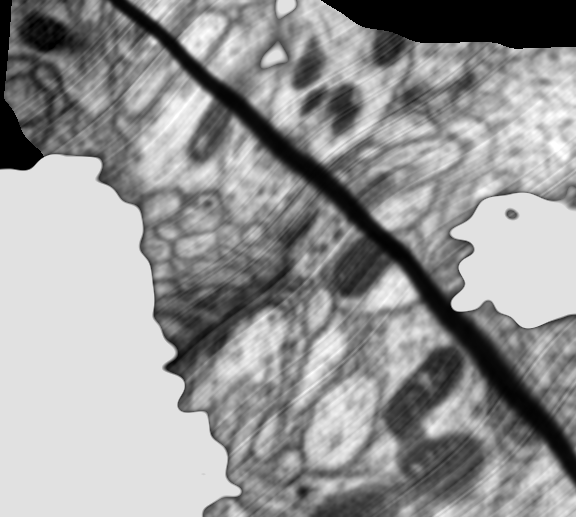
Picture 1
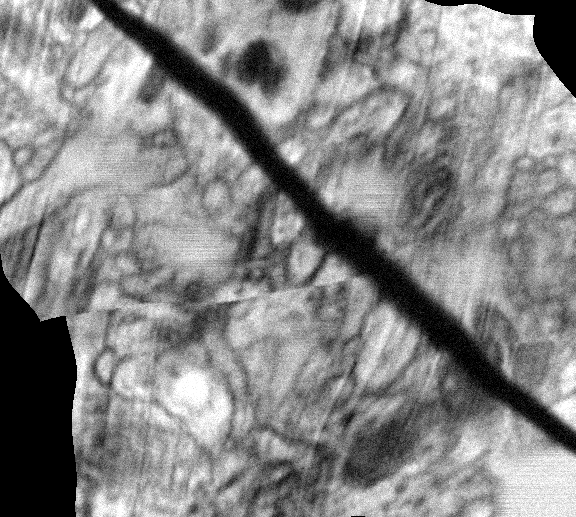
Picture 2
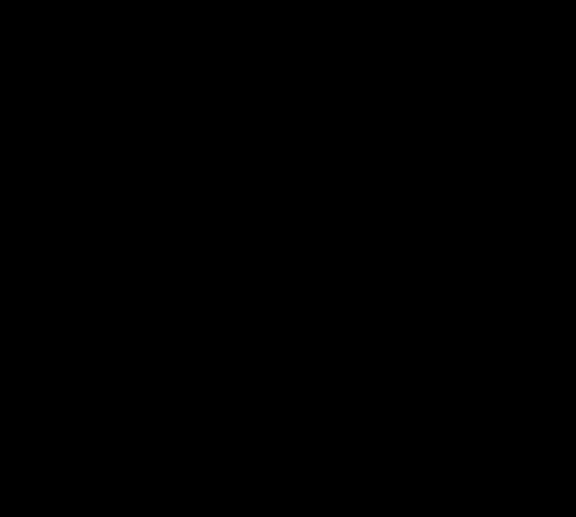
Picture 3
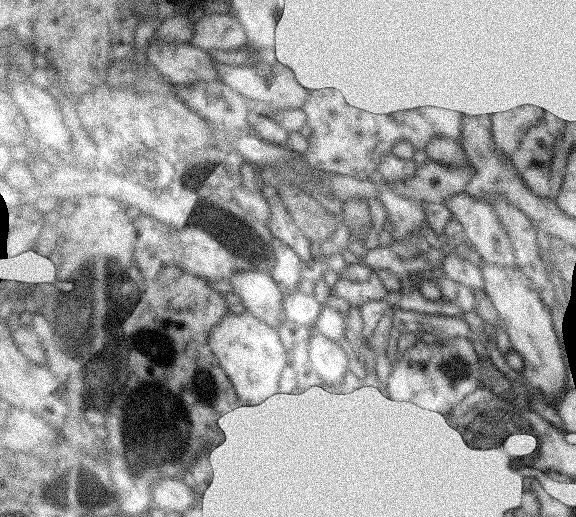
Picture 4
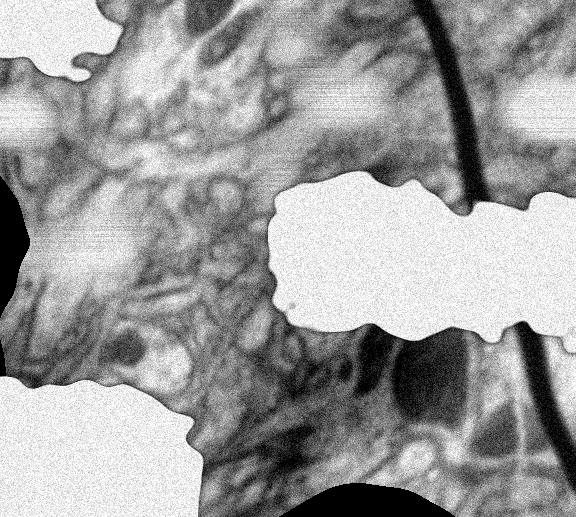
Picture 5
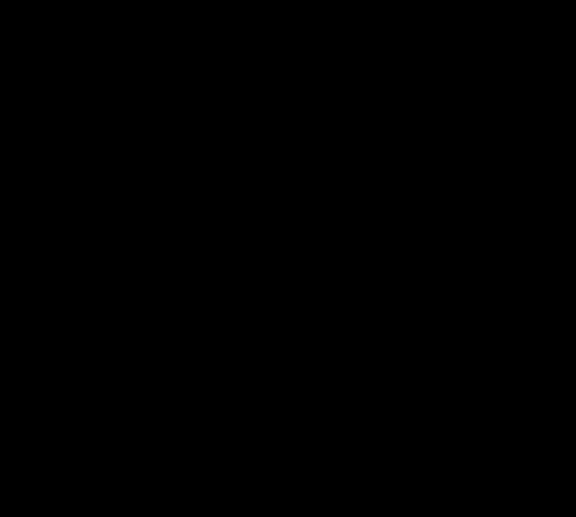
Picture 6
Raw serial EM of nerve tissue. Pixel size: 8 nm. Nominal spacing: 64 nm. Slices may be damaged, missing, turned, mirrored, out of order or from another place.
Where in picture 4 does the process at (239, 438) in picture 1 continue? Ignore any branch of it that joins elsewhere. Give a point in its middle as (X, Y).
(328, 360)

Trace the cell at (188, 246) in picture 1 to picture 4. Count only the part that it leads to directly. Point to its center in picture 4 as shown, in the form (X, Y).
(404, 216)

